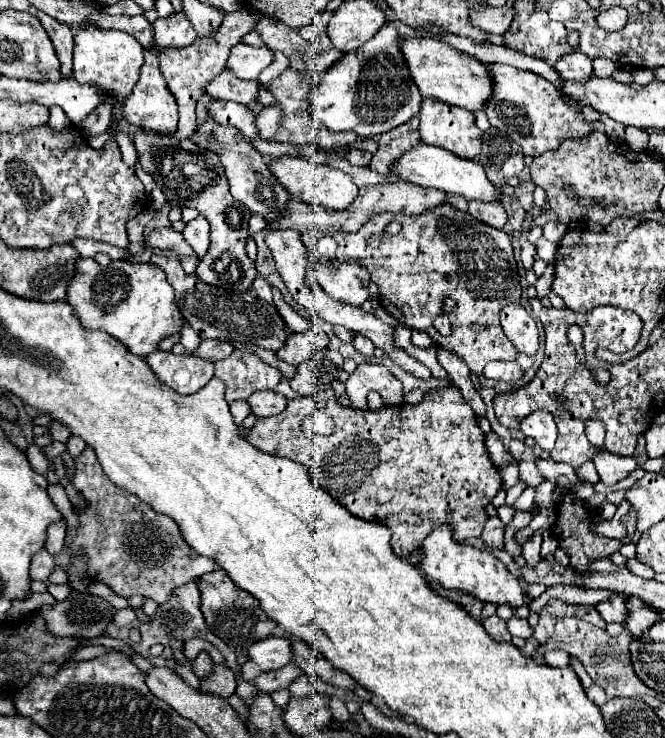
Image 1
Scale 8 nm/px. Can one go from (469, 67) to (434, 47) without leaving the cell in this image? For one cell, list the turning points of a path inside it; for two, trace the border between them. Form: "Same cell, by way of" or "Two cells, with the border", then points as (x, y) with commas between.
Same cell, by way of (449, 60)

